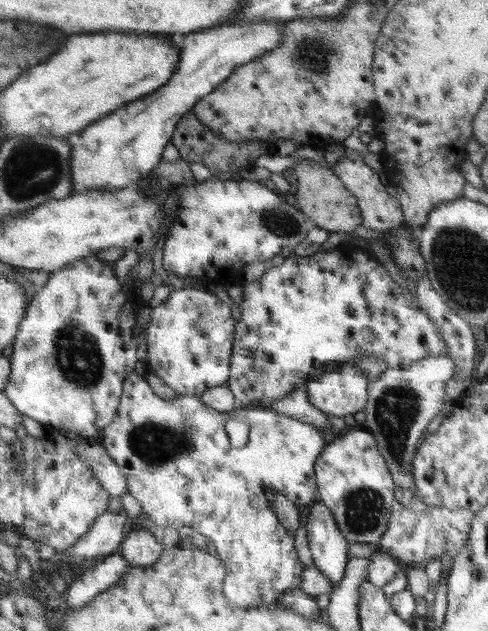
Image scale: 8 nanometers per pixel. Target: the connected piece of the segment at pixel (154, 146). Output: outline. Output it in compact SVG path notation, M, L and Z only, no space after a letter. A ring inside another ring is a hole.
M284 21L256 22L256 24L218 24L210 29L202 29L181 35L180 46L182 59L175 69L174 75L162 87L149 95L115 109L103 119L88 125L78 135L68 136L71 142L72 162L70 167L71 180L74 181L74 193L84 191L114 191L120 188L135 186L137 181L150 175L151 171L162 161L161 155L165 145L171 141L176 124L180 119L210 92L223 83L228 76L243 63L268 53L281 42Z

